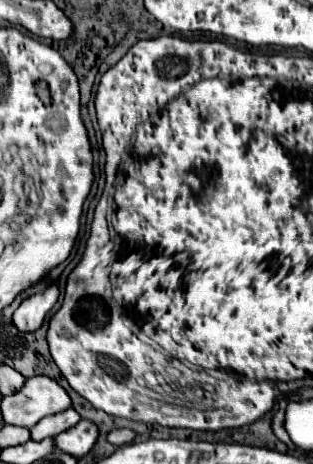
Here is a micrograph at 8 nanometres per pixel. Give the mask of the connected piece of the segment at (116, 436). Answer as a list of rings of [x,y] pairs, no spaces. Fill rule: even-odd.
[[[121,428],[121,430],[113,430],[113,432],[109,432],[109,442],[111,444],[115,444],[115,446],[123,446],[123,444],[131,444],[133,440],[135,440],[135,432],[133,430],[129,430],[129,428]]]

